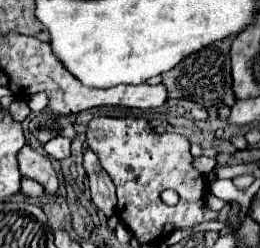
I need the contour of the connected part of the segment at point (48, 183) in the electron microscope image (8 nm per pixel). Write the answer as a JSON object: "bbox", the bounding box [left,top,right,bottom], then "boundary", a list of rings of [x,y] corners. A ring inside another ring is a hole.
{"bbox":[17,144,59,194],"boundary":[[[27,144],[19,150],[17,154],[17,160],[19,160],[19,170],[23,176],[29,176],[33,180],[37,180],[39,184],[43,184],[45,192],[47,194],[55,194],[57,192],[57,186],[59,186],[59,180],[57,180],[57,174],[51,166],[51,160],[37,154],[35,150],[31,150]]]}

